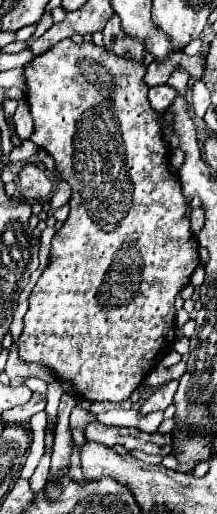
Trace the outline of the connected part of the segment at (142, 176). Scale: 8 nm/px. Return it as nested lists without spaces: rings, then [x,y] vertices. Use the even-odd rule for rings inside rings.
[[[62,39],[52,49],[34,57],[24,67],[26,101],[30,105],[30,113],[34,119],[34,131],[30,135],[30,141],[44,147],[52,155],[56,173],[60,175],[62,181],[66,181],[70,185],[72,197],[68,203],[70,215],[64,221],[62,229],[56,231],[56,235],[52,239],[50,263],[30,293],[30,307],[28,307],[28,313],[24,315],[24,329],[20,335],[18,351],[20,351],[20,361],[40,363],[40,365],[48,367],[58,381],[68,383],[74,389],[74,393],[76,393],[74,397],[78,401],[84,399],[84,401],[118,401],[120,403],[120,401],[126,401],[134,389],[140,387],[144,377],[162,361],[164,355],[168,355],[172,351],[172,345],[176,341],[174,299],[180,293],[180,289],[190,283],[194,269],[200,265],[198,241],[196,241],[196,235],[190,231],[188,217],[184,217],[184,213],[188,209],[186,199],[178,187],[178,177],[168,173],[170,171],[168,169],[170,167],[168,165],[170,151],[162,141],[162,129],[158,123],[160,113],[152,111],[150,103],[146,103],[148,87],[142,83],[144,71],[146,69],[142,63],[134,63],[130,59],[120,59],[112,51],[106,51],[104,47],[98,47],[92,41],[90,43],[84,41],[84,43],[76,45],[72,39]]]

